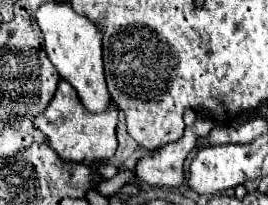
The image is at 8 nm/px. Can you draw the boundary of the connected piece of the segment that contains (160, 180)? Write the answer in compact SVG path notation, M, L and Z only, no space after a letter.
M197 114L197 122L185 130L183 138L159 148L159 152L143 156L135 166L135 176L151 186L177 188L185 182L183 162L195 150L195 140L199 136L207 136L211 128L211 118L207 118L205 114Z

